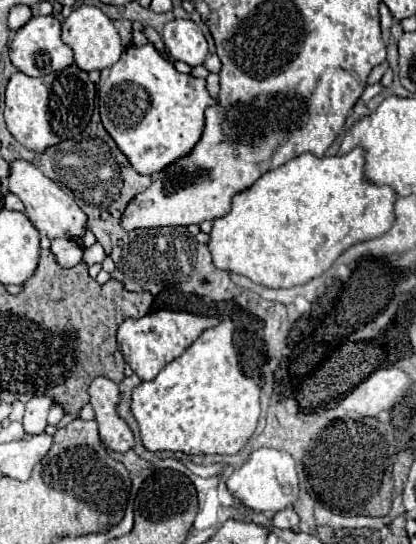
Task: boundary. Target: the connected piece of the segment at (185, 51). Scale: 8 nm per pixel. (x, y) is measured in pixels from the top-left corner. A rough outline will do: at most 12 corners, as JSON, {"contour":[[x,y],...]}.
{"contour":[[191,19],[165,23],[163,41],[173,61],[197,67],[207,39]]}

